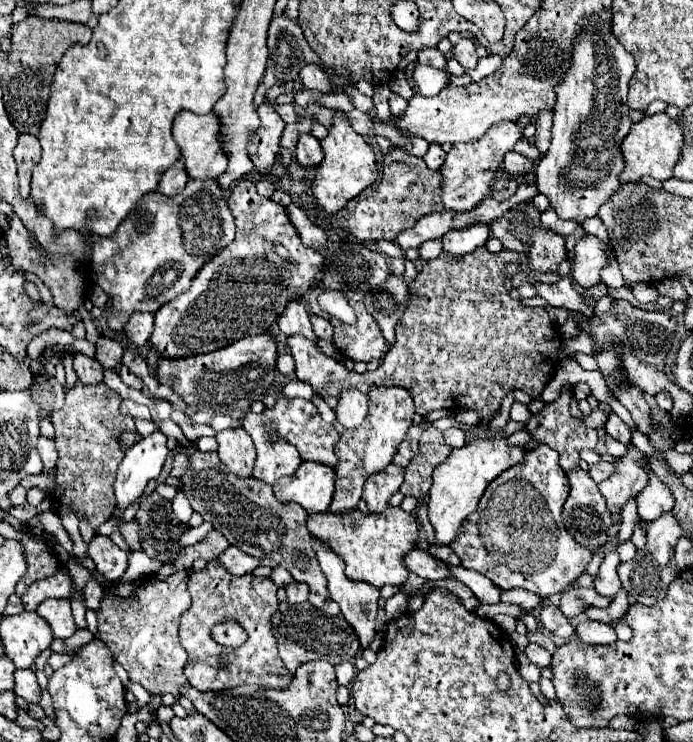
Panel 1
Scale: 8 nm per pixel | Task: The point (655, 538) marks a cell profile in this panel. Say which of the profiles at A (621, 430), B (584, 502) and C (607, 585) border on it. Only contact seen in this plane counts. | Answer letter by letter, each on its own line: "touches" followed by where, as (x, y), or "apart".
A: apart
B: apart
C: touches (618, 576)

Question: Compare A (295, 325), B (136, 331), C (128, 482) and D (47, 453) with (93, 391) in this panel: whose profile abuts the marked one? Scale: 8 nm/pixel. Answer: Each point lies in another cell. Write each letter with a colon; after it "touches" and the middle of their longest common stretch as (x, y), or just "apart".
A: apart
B: apart
C: touches (115, 478)
D: touches (57, 454)

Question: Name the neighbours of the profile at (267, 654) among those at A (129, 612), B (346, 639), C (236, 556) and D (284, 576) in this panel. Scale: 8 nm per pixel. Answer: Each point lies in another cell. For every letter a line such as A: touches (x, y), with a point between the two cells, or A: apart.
A: touches (178, 627)
B: touches (277, 642)
C: touches (228, 570)
D: touches (273, 581)

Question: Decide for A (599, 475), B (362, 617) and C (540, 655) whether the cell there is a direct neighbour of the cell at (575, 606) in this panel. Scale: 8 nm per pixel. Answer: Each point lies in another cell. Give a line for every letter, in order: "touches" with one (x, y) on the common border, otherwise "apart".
A: apart
B: apart
C: apart

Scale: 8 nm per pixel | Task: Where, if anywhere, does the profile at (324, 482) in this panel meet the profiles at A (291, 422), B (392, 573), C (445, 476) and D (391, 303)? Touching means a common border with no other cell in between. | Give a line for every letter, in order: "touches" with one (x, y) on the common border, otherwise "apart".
A: touches (319, 462)
B: touches (318, 513)
C: apart
D: apart

